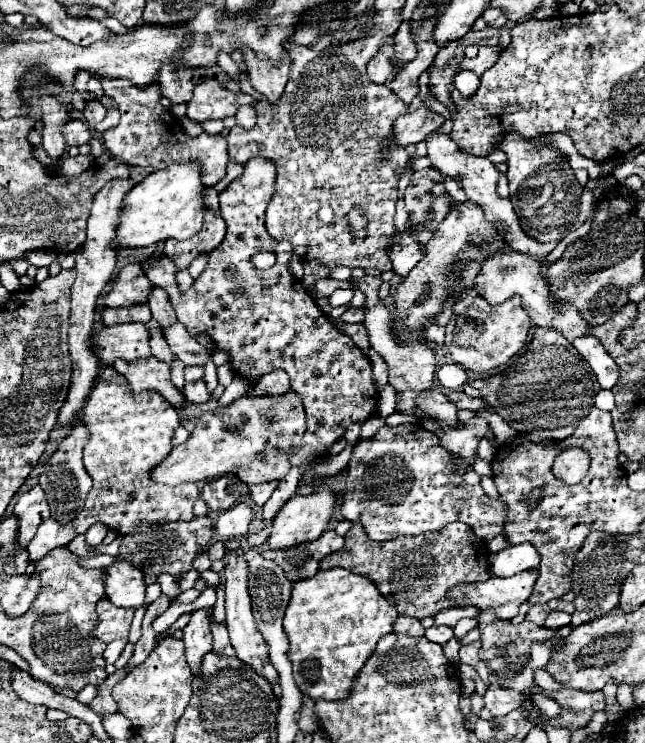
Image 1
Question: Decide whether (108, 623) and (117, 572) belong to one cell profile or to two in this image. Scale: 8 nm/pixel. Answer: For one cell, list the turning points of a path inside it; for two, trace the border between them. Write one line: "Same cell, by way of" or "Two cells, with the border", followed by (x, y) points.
Two cells, with the border (106, 597), (115, 606), (120, 606), (123, 608), (133, 607), (135, 609)

